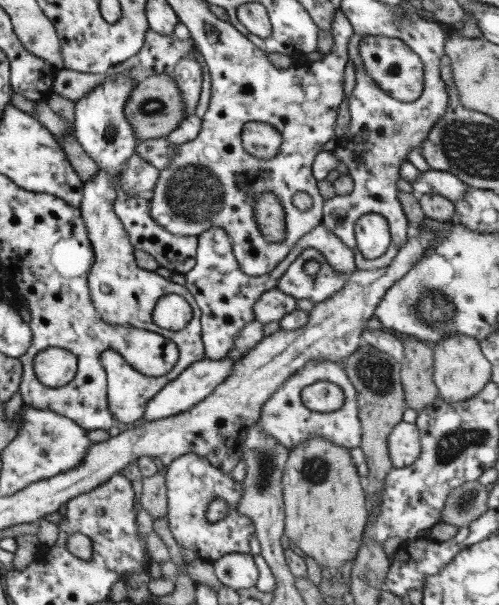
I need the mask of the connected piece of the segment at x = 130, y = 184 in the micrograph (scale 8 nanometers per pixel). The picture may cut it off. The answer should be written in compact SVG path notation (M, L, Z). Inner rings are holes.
M132 155L122 169L120 185L128 193L150 193L158 181L160 171L148 163L144 163L138 155Z

